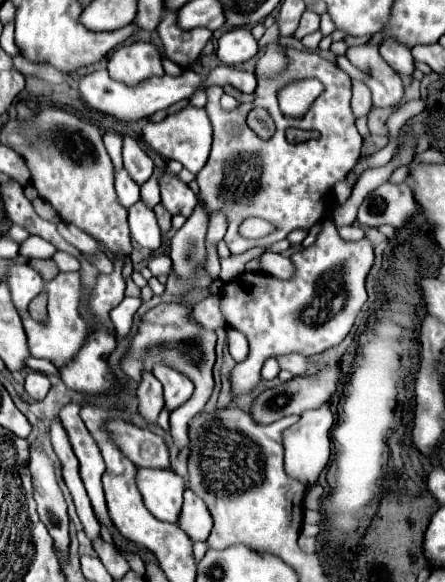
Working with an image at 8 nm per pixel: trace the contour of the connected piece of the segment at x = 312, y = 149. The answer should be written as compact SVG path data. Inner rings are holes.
M287 49L287 55L289 55L291 63L289 63L285 73L281 73L277 79L259 79L257 81L259 83L257 89L255 89L257 99L253 103L243 103L243 105L237 105L231 111L225 111L225 109L221 109L221 103L219 103L221 87L209 87L207 89L207 95L209 95L207 113L209 113L211 123L213 123L213 147L211 147L211 155L209 155L207 165L197 173L197 181L199 181L199 187L201 187L199 199L205 203L205 207L209 207L211 213L213 211L223 211L227 215L229 229L227 229L227 235L225 235L225 243L227 243L227 247L231 249L233 255L245 253L253 247L267 249L267 247L271 247L271 243L277 243L277 241L285 239L295 229L311 229L323 217L323 209L326 209L329 203L332 202L332 196L330 195L333 193L331 192L333 185L337 181L341 181L353 169L357 159L361 157L363 139L361 139L361 135L355 127L355 117L351 113L351 107L349 107L349 101L351 101L351 79L349 79L349 75L345 71L341 71L335 63L325 61L323 57L319 57L315 53ZM305 77L317 77L325 85L323 95L317 97L315 103L307 109L307 113L303 113L301 117L283 115L279 105L277 105L279 89L283 89L287 83L295 83L295 81L301 81ZM253 107L265 107L269 111L269 115L273 117L273 121L275 121L277 131L269 141L259 139L245 123L245 117ZM291 125L297 125L297 127L303 127L303 129L315 129L323 137L315 140L310 139L307 143L301 143L301 145L291 145L285 139L285 129L291 127ZM247 217L261 217L261 219L273 223L277 227L277 231L273 235L269 235L267 239L257 239L257 241L243 239L237 233L237 229L239 229L241 221L247 219Z

